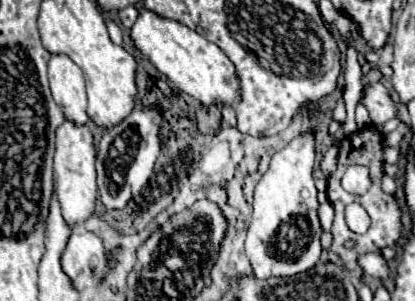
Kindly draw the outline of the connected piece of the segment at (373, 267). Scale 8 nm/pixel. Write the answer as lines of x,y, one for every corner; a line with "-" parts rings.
366,253
366,255
362,255
358,259
358,263
360,263
360,267
364,269
366,275
372,275
372,277
376,277
380,281
388,279
388,275
390,275
388,263
380,253

